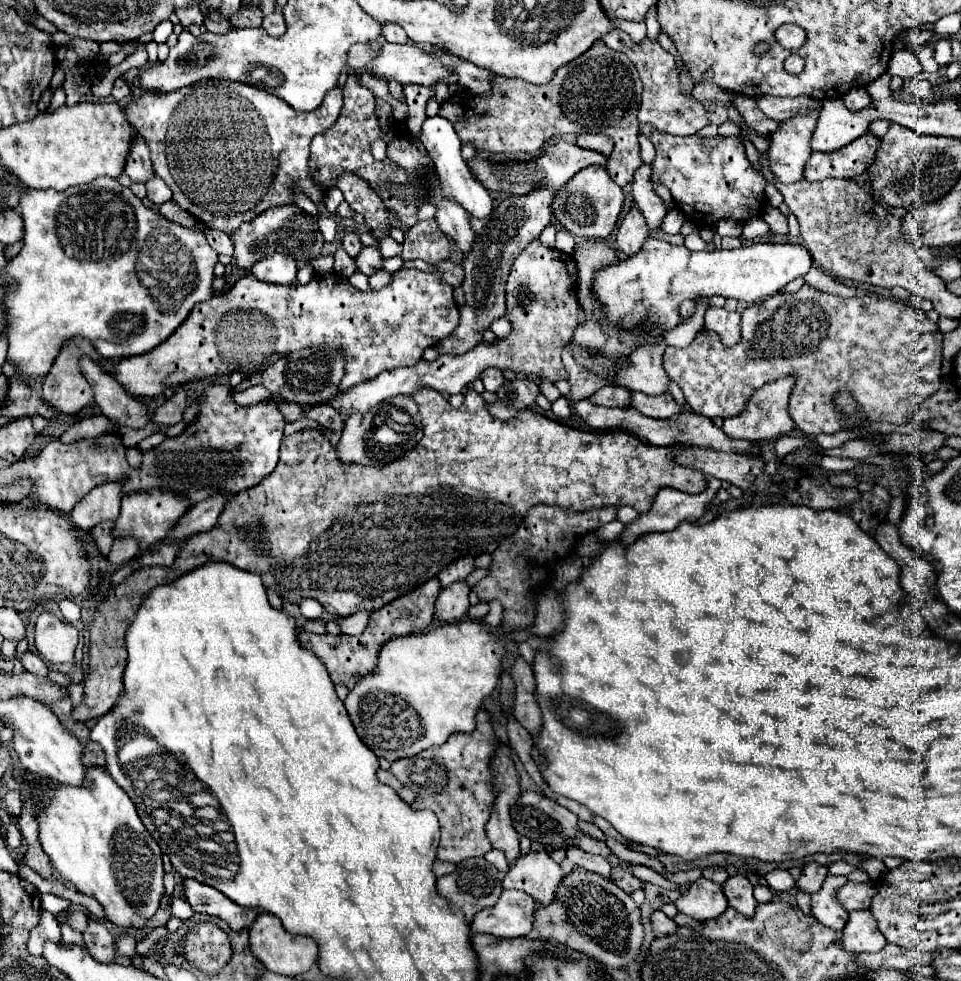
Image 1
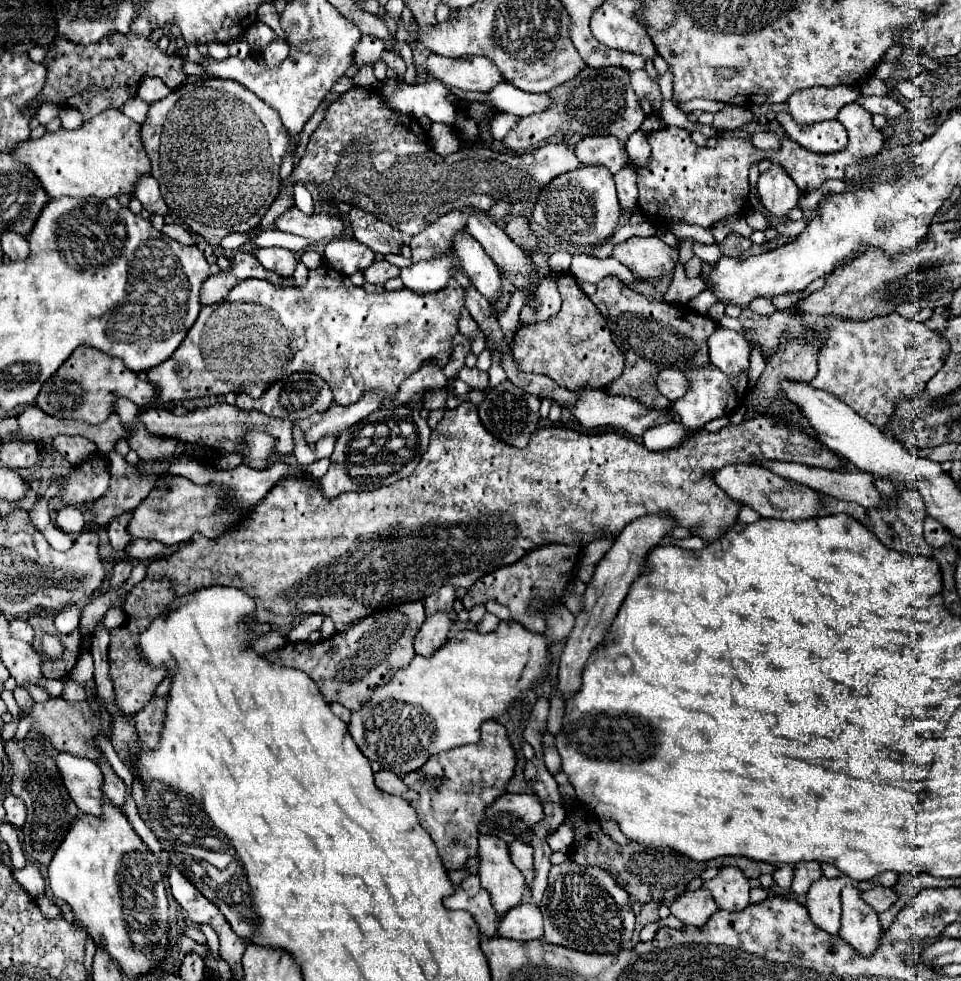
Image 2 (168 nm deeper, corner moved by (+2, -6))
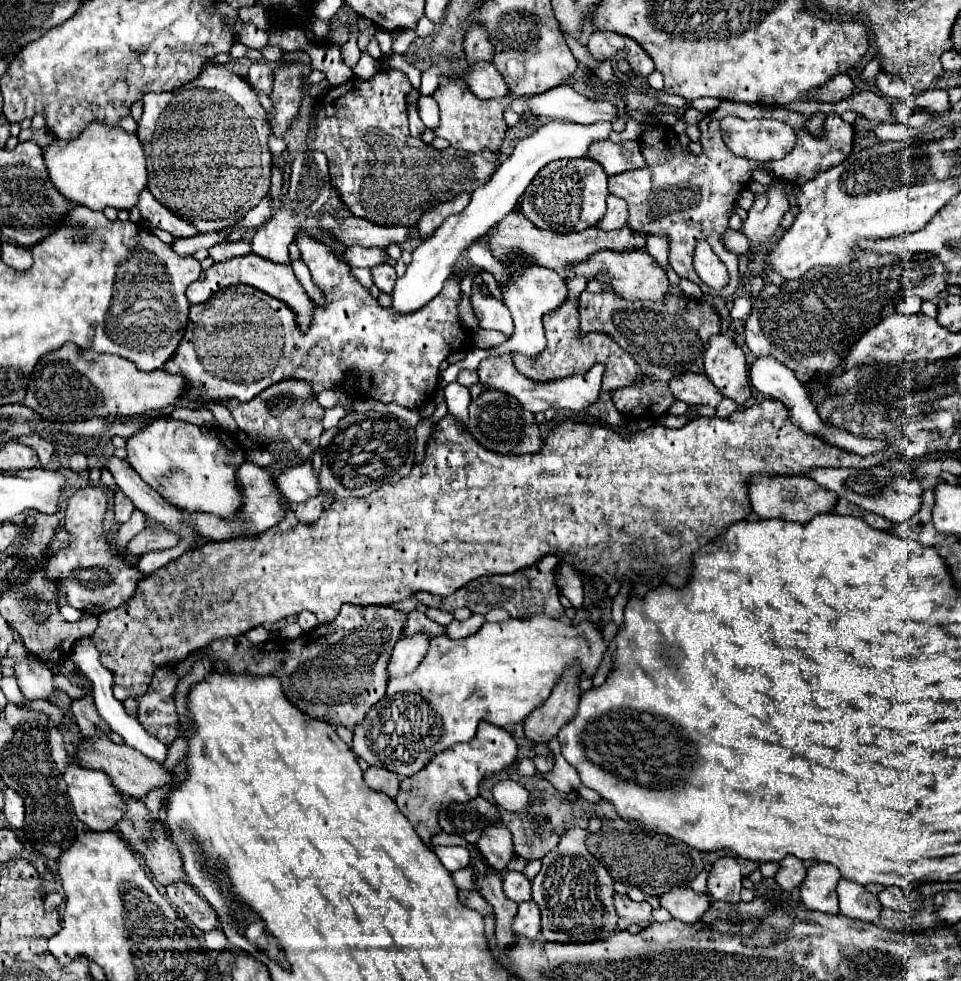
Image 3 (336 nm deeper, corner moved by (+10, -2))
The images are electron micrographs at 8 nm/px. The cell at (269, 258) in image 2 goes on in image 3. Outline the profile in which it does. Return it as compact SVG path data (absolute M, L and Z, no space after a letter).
M300 152L292 162L292 174L290 174L290 188L282 196L280 208L274 210L274 216L270 222L262 224L258 232L252 238L252 252L260 258L266 258L270 262L278 264L290 264L288 246L296 236L296 230L300 228L302 218L318 214L318 210L328 202L330 196L330 176L328 176L328 164L326 156L322 152Z

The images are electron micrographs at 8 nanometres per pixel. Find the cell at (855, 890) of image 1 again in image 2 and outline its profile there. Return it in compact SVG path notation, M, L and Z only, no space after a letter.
M876 886L872 890L862 892L862 898L866 898L866 902L880 914L884 910L888 910L894 902L896 902L896 890L894 888L884 888L884 886Z

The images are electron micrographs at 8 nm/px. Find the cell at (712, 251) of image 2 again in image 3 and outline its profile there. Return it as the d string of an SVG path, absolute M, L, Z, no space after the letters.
M648 234L646 240L646 250L664 266L666 258L668 258L668 240L664 236L656 236L656 234Z

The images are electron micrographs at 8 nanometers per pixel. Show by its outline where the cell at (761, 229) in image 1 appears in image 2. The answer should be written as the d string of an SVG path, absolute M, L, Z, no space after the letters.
M756 210L754 214L746 216L746 222L754 228L754 230L766 230L768 222L766 222L766 214L762 210Z

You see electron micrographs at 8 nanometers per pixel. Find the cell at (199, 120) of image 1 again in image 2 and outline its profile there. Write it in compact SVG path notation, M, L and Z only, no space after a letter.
M220 78L188 82L172 90L164 100L154 102L142 124L142 142L152 162L152 176L158 180L162 198L174 218L212 246L220 244L220 240L232 232L250 232L258 228L264 212L278 196L278 170L290 148L290 136L276 110L242 84Z

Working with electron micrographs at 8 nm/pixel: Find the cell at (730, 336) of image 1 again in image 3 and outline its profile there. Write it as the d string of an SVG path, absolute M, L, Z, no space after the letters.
M726 334L710 336L704 354L704 370L714 386L736 404L744 404L750 396L748 368L742 348Z

